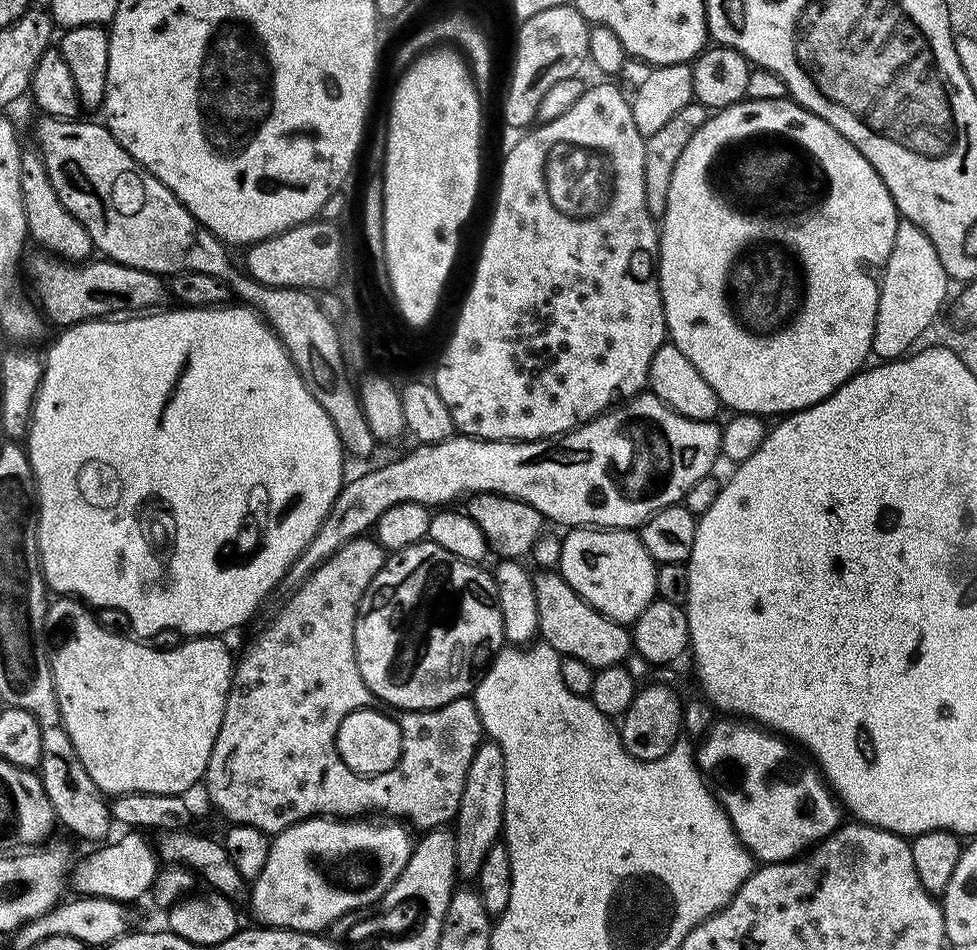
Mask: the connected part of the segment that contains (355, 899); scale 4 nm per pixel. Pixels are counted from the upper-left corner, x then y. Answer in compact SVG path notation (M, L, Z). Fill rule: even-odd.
M313 816L271 837L270 858L262 866L262 874L251 881L252 912L261 925L270 928L289 928L295 932L323 933L336 920L359 908L379 905L394 886L398 874L406 870L414 847L414 836L396 818L329 818Z

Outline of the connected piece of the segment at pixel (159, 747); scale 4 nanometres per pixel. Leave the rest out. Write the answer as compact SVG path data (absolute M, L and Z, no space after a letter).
M56 598L56 601L48 608L48 620L52 624L65 624L66 627L72 628L68 632L68 637L60 644L60 649L57 650L53 656L50 656L50 663L52 666L52 677L56 683L56 697L58 698L58 706L62 714L62 722L66 726L66 734L70 734L70 742L74 742L74 750L78 750L78 758L82 758L82 766L86 766L86 774L90 774L90 778L94 778L94 782L100 787L101 792L105 794L119 794L121 792L149 792L150 794L184 794L187 793L187 788L192 788L195 784L199 785L204 779L204 771L210 762L210 754L214 750L214 742L218 738L218 730L222 726L222 714L226 710L226 698L228 692L232 688L232 674L234 671L234 655L223 643L225 642L218 636L197 636L195 638L185 639L185 644L176 644L173 648L168 648L163 652L160 648L151 648L151 643L141 642L139 639L133 638L131 635L123 636L120 632L111 632L108 628L103 628L94 617L93 613L79 599L76 598Z

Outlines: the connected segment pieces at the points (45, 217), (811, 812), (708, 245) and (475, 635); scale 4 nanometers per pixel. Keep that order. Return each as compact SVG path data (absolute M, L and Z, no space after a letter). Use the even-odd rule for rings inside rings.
M35 151L23 153L18 170L18 178L22 182L22 206L26 210L26 222L33 241L37 240L39 247L45 252L51 252L53 256L61 256L64 260L73 262L83 262L93 255L94 247L91 242L90 234L82 222L76 221L67 212L66 206L58 202L58 194L54 194L54 186L50 186L50 178L44 169L44 161L40 159Z
M720 718L699 741L696 765L704 773L724 813L732 819L740 843L764 864L795 860L805 850L827 840L842 823L842 805L828 787L821 771L799 747L777 734L744 718Z
M745 98L739 100L734 106L726 106L713 111L707 122L694 134L694 138L686 142L686 150L682 150L678 162L674 164L670 178L670 194L666 194L666 210L662 223L659 225L658 275L660 297L664 303L664 326L667 339L674 346L678 346L678 350L682 350L682 354L686 354L690 362L694 362L694 370L698 370L698 374L706 378L710 390L714 390L721 405L725 409L733 408L731 410L733 413L748 413L763 418L776 415L779 417L781 414L800 412L804 408L822 402L861 371L872 356L874 322L878 314L878 298L880 297L878 277L881 275L884 263L890 258L897 223L896 203L892 201L892 195L886 190L882 178L878 178L874 166L870 166L870 162L866 162L866 158L862 158L862 154L858 154L858 150L854 150L854 146L850 146L850 142L842 138L842 134L838 134L834 126L830 126L830 122L818 118L818 114L806 110L791 98L782 100ZM748 132L788 132L788 136L796 136L800 144L808 144L808 148L812 148L812 152L816 152L816 156L824 160L824 168L828 168L828 176L832 176L832 200L828 200L828 204L824 204L824 208L820 208L816 216L808 216L808 220L796 220L796 224L768 224L768 220L748 220L748 216L740 220L740 216L736 216L732 208L724 208L724 204L720 204L720 200L716 200L716 196L708 192L708 184L704 184L704 176L708 176L708 160L716 156L716 148L720 148L720 144L728 144L728 140L736 140L736 136L748 136Z
M427 538L419 544L411 544L403 548L401 552L391 553L385 559L382 570L370 582L370 586L365 590L364 596L360 599L360 611L356 613L356 625L354 626L354 650L356 651L356 661L358 670L366 682L369 692L377 701L385 700L388 704L393 704L396 710L431 710L440 708L443 704L449 704L455 700L463 700L476 687L478 677L492 663L492 657L505 647L504 627L502 626L502 610L496 597L496 581L491 575L488 576L475 563L467 560L459 560L450 550L442 550L434 541ZM392 584L400 584L392 592Z

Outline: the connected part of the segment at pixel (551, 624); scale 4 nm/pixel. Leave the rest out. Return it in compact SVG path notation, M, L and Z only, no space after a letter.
M540 570L532 577L534 598L538 601L540 619L539 639L548 644L561 656L582 658L590 667L597 670L615 664L623 665L628 652L633 651L632 633L623 624L617 624L609 616L594 610L573 590L564 577L556 570Z

